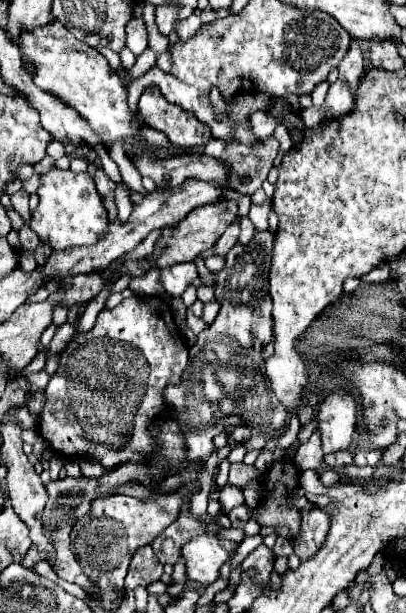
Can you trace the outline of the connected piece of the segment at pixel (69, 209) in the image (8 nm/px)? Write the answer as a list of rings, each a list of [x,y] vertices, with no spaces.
[[[52,167],[46,175],[40,177],[40,187],[36,193],[40,197],[40,205],[32,213],[30,227],[38,233],[42,241],[48,241],[52,249],[94,245],[106,231],[108,215],[88,173],[74,173],[70,169],[62,171]]]

